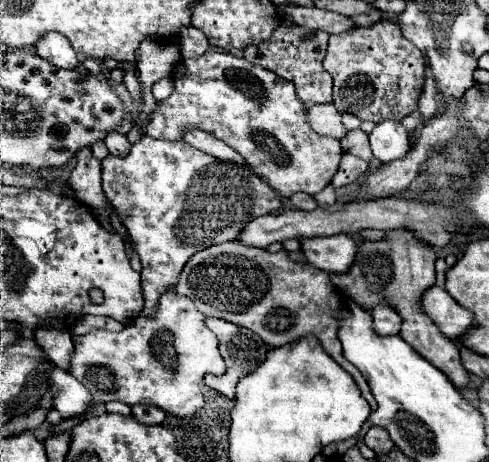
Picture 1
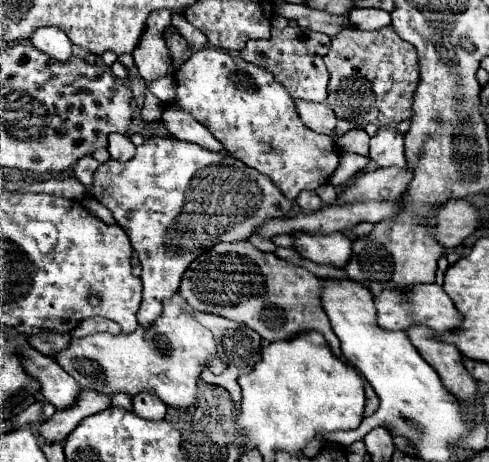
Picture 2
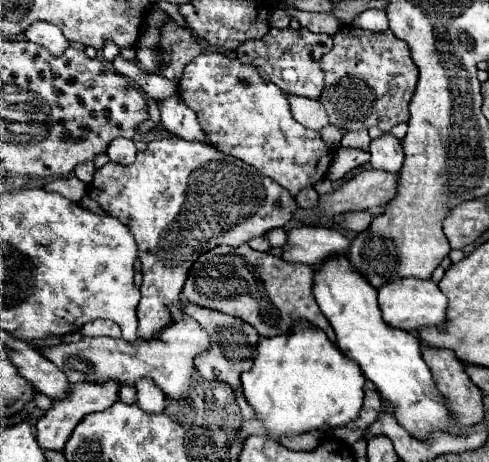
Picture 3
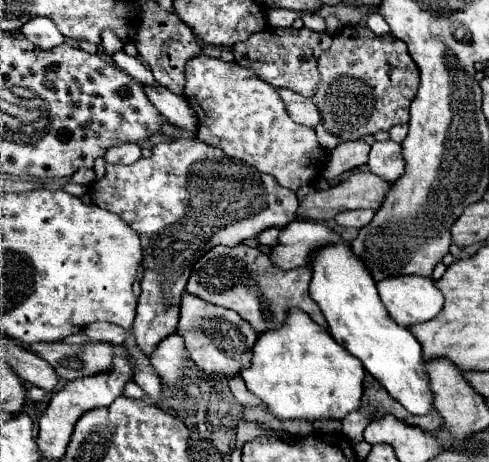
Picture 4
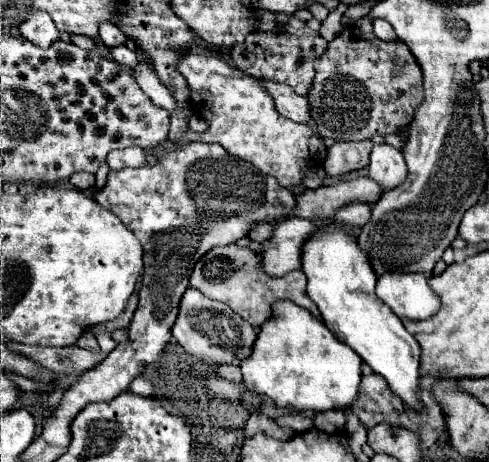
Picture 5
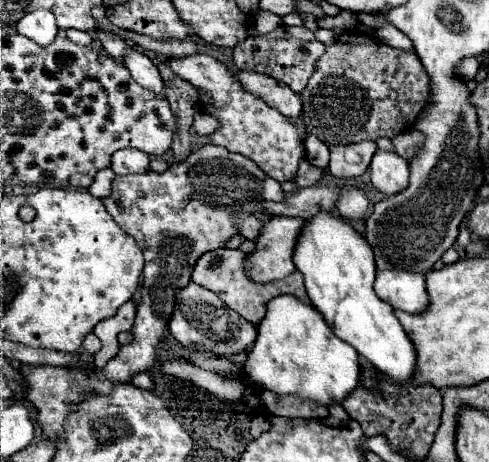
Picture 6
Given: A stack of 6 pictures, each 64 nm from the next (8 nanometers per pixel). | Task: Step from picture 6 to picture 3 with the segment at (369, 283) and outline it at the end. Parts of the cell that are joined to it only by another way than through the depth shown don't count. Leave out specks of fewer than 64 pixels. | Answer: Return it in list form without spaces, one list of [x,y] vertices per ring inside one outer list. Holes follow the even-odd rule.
[[[346,256],[324,262],[320,272],[314,274],[316,302],[324,316],[328,316],[342,354],[354,360],[362,374],[376,386],[384,402],[384,412],[392,414],[410,436],[428,444],[432,432],[450,430],[454,416],[448,410],[444,396],[438,392],[430,368],[422,360],[420,340],[414,338],[412,332],[392,328],[382,320],[376,294],[378,292],[348,266]]]

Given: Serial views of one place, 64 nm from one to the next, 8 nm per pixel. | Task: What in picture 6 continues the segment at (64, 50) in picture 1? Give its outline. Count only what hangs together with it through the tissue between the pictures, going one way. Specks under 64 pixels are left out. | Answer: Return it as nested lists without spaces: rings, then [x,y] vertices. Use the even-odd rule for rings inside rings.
[[[34,10],[30,14],[26,14],[20,24],[16,24],[18,34],[34,40],[40,46],[48,46],[56,34],[58,34],[58,26],[56,20],[52,16],[52,12],[48,10]]]

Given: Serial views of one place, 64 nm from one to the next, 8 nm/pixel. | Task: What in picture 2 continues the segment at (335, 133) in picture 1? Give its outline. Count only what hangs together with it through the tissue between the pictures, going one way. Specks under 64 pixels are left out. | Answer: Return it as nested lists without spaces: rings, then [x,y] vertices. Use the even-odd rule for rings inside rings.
[[[296,100],[296,110],[300,112],[302,122],[308,124],[310,130],[318,134],[336,136],[336,114],[326,104]]]

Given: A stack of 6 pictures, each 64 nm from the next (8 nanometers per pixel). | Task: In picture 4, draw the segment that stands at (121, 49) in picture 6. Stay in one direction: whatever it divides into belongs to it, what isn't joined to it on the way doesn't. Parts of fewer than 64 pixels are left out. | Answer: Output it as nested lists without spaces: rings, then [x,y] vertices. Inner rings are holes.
[[[118,50],[112,58],[114,58],[114,64],[116,64],[120,70],[124,70],[128,76],[132,76],[132,78],[134,78],[136,82],[142,84],[142,86],[158,85],[152,72],[148,70],[140,60],[126,56],[124,50]]]

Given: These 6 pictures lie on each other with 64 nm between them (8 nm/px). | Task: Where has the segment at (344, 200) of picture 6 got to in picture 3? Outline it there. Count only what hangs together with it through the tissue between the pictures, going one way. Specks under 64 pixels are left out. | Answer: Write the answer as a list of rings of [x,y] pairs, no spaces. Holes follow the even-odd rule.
[[[346,212],[346,218],[342,220],[342,228],[352,230],[352,232],[364,232],[372,224],[372,216],[366,212]]]

